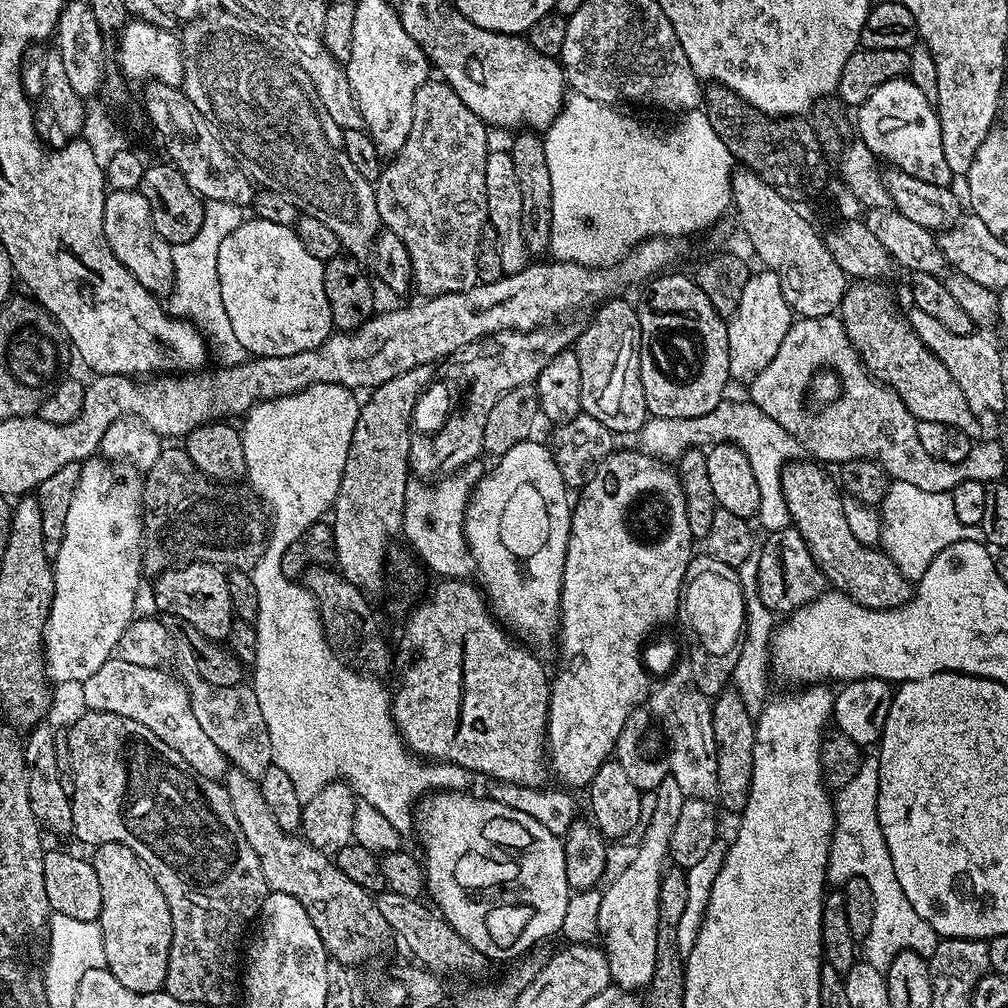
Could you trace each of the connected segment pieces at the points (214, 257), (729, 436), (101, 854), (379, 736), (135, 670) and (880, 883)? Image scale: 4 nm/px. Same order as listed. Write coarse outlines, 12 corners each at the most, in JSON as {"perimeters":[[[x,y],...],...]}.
{"perimeters":[[[210,200],[202,230],[173,247],[170,308],[204,333],[224,366],[250,353],[222,306],[218,246],[246,219]],[[751,402],[652,416],[639,447],[657,458],[736,444],[758,482],[765,533],[789,527],[780,472],[796,440]],[[121,844],[90,859],[109,972],[159,992],[172,945],[170,906]],[[361,401],[243,417],[270,513],[250,687],[304,805],[342,779],[399,833],[470,773],[414,758],[282,554],[335,505]],[[107,660],[86,706],[154,730],[202,778],[228,759],[194,718],[189,685],[163,667]],[[879,759],[835,793],[827,883],[870,882],[870,966],[932,956],[878,822]]]}

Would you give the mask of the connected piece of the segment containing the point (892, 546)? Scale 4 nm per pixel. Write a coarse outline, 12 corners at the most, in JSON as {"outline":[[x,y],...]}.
{"outline":[[892,480],[879,547],[920,580],[946,546],[971,537],[946,492]]}

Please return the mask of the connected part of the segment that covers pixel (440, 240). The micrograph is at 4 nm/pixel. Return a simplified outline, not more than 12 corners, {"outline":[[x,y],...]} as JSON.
{"outline":[[443,79],[375,181],[425,297],[478,283],[484,121]]}

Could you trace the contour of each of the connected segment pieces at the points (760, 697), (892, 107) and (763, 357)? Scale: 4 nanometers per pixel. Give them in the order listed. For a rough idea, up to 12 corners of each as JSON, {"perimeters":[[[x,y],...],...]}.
{"perimeters":[[[758,562],[737,568],[744,635],[731,683],[747,712],[766,703],[775,613],[757,594]],[[907,78],[859,109],[885,165],[951,185],[933,101]],[[753,272],[727,321],[729,377],[751,381],[794,323],[774,272]]]}

